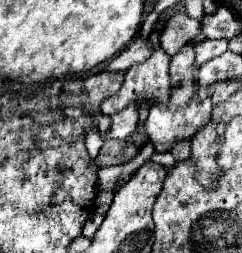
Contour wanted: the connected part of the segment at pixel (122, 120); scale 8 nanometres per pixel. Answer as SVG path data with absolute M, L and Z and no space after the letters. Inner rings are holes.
M130 105L124 111L112 115L112 129L104 135L104 139L126 139L130 133L136 131L136 125L138 125L138 111L134 105Z

